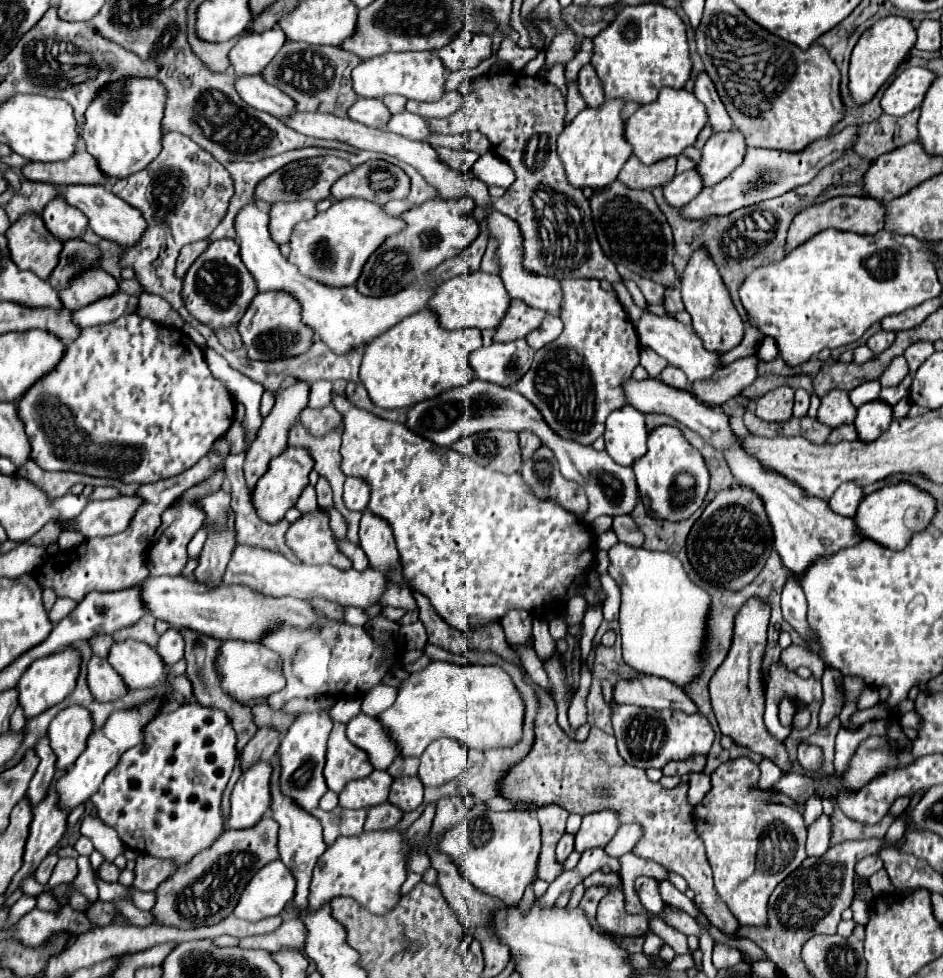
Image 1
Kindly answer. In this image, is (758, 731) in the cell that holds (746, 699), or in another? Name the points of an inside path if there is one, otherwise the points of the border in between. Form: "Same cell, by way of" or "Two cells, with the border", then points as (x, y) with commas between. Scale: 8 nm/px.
Same cell, by way of (759, 725)

